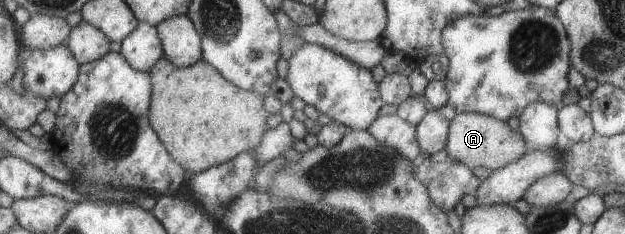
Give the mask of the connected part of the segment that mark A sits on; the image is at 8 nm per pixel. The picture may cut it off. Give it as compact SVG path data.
M456 113L454 118L449 120L446 144L443 149L454 163L462 163L470 170L474 166L485 166L493 171L519 159L528 147L519 131L512 132L508 123L476 113Z

